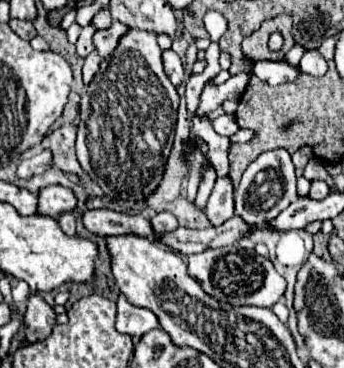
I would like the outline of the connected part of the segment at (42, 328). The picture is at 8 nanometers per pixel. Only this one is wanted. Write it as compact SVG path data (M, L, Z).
M33 293L27 301L27 311L23 319L27 341L29 343L43 341L45 337L51 335L55 325L57 325L57 313L53 311L53 307L47 305L47 301L39 293Z

